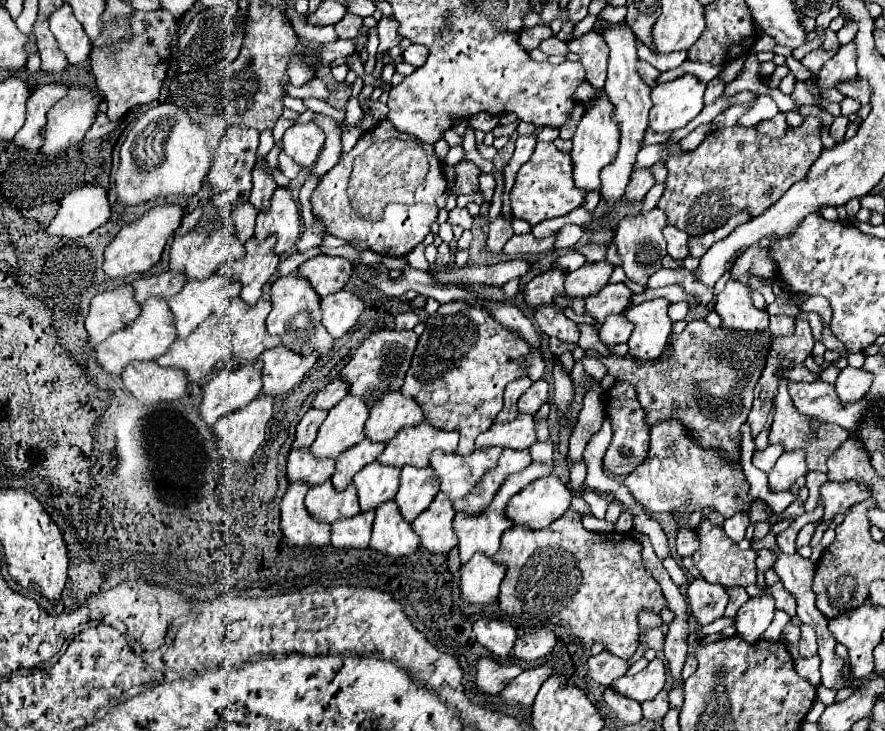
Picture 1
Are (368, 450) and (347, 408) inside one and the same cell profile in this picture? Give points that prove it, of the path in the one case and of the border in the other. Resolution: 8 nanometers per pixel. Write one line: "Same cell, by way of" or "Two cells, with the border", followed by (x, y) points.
Two cells, with the border (335, 460), (342, 451), (346, 452), (346, 449), (357, 445), (366, 438)

